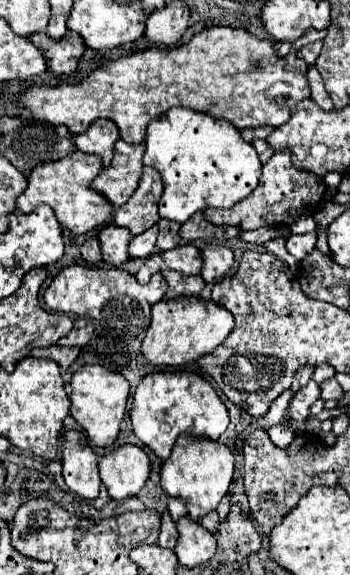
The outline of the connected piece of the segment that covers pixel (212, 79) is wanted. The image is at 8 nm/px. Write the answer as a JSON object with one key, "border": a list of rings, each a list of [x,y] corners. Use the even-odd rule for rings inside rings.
{"border":[[[210,27],[202,33],[194,35],[186,45],[174,49],[146,49],[140,53],[132,53],[108,63],[102,69],[96,69],[80,81],[80,85],[60,85],[60,87],[32,87],[22,95],[22,105],[42,121],[52,125],[66,125],[70,133],[80,135],[96,119],[112,119],[118,129],[120,137],[128,143],[142,143],[146,139],[148,123],[160,115],[164,115],[172,107],[188,107],[194,111],[210,113],[212,117],[228,119],[236,129],[246,127],[260,127],[260,125],[282,125],[290,119],[294,107],[310,99],[310,87],[306,79],[308,63],[290,51],[284,59],[276,55],[276,49],[270,41],[262,41],[244,29],[232,27]]]}

